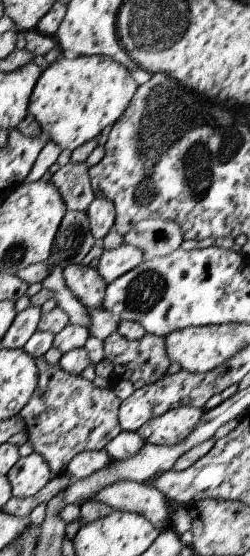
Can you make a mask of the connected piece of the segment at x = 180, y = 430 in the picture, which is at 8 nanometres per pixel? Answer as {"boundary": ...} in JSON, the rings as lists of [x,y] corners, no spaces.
{"boundary":[[[180,406],[165,412],[159,418],[149,420],[137,430],[137,434],[145,440],[145,443],[175,446],[195,430],[203,414],[205,414],[203,408]]]}

